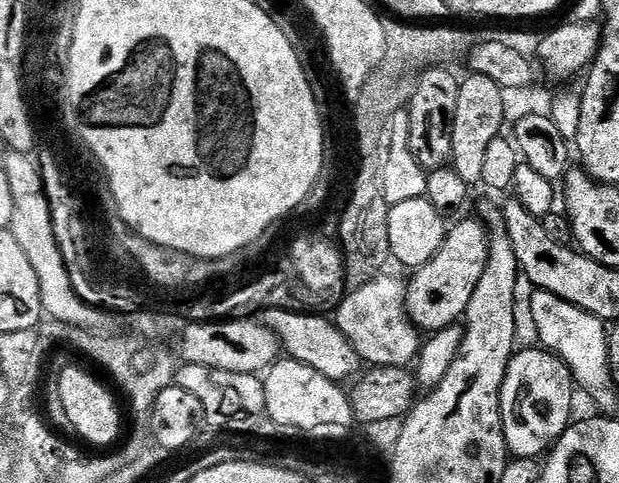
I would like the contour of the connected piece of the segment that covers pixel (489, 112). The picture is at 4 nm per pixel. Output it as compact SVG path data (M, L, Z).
M471 73L460 84L460 91L455 110L453 127L453 145L451 167L465 184L470 187L481 183L484 166L484 156L487 148L495 139L500 138L502 127L506 124L504 117L502 90L485 74Z

